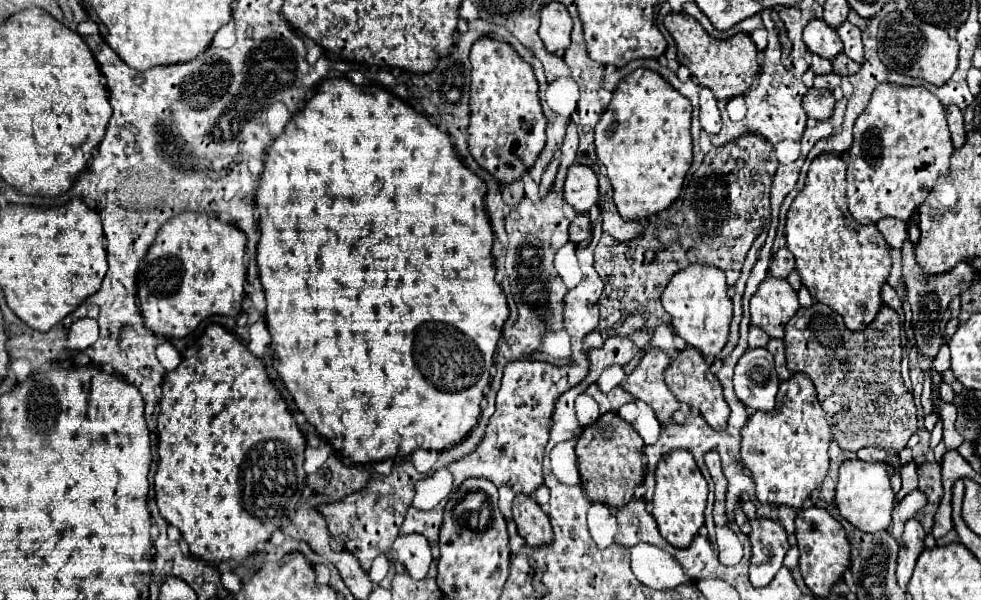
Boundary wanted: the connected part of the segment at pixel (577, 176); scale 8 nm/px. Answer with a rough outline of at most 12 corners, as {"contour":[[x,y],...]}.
{"contour":[[571,165],[563,195],[575,213],[599,201],[597,175]]}

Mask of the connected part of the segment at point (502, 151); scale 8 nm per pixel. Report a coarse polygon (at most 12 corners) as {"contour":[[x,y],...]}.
{"contour":[[473,45],[469,151],[513,183],[545,147],[535,73]]}

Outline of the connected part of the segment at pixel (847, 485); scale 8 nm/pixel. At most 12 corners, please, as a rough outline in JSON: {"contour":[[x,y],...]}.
{"contour":[[845,461],[835,505],[865,533],[887,531],[893,489],[885,463]]}

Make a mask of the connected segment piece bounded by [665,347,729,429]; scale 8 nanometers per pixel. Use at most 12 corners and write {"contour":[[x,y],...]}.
{"contour":[[697,349],[665,369],[679,403],[713,429],[727,427],[721,383]]}

